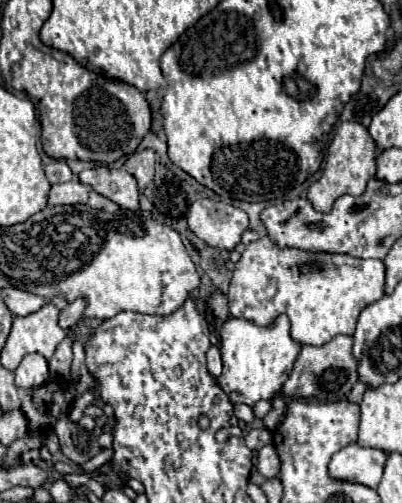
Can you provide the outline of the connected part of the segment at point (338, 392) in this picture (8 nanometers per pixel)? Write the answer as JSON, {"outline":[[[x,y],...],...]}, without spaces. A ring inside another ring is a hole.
{"outline":[[[335,336],[323,346],[301,346],[299,358],[283,386],[283,392],[289,398],[317,398],[319,402],[343,400],[357,382],[357,364],[359,360],[353,356],[351,336]]]}

